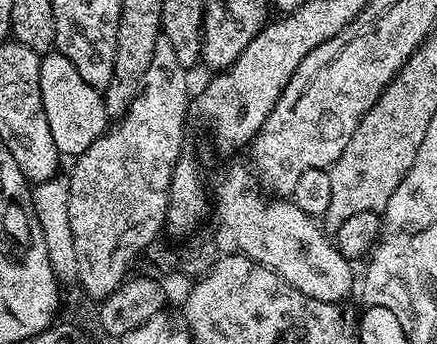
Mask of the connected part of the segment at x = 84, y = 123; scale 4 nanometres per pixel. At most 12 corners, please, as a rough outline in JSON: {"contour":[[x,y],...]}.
{"contour":[[55,49],[40,58],[40,97],[59,156],[108,130],[103,92]]}

